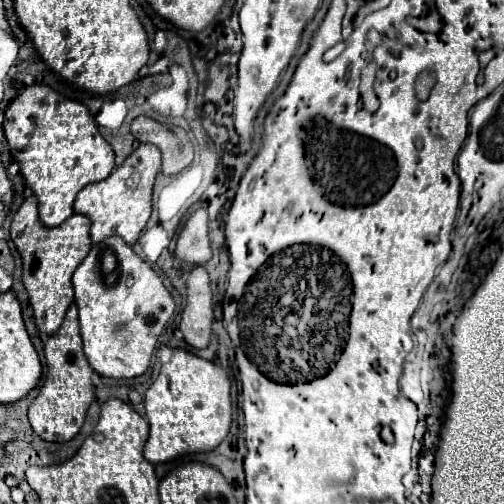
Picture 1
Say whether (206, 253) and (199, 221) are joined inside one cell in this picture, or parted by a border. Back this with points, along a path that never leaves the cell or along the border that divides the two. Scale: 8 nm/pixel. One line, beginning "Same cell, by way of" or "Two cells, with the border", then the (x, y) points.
Same cell, by way of (201, 237)

